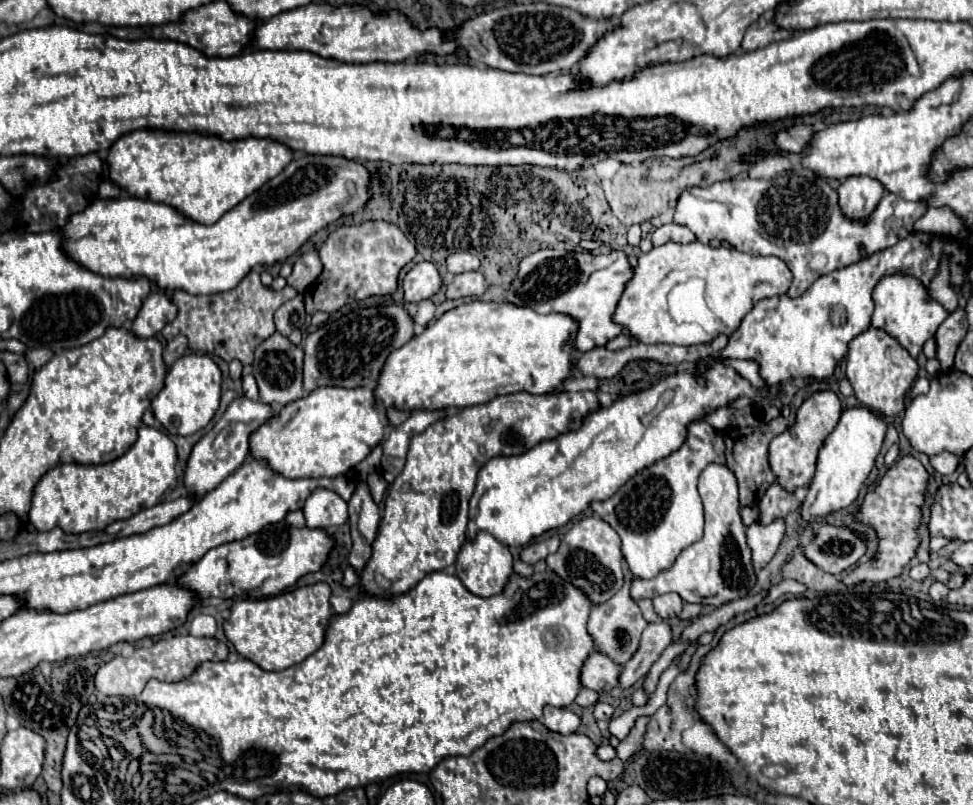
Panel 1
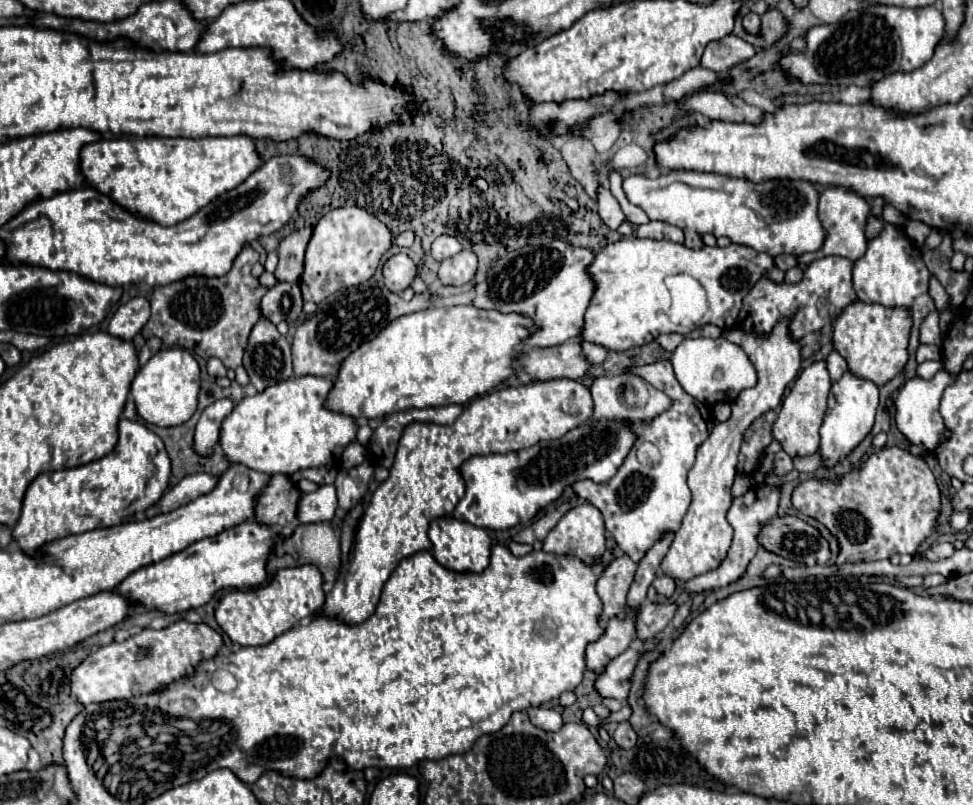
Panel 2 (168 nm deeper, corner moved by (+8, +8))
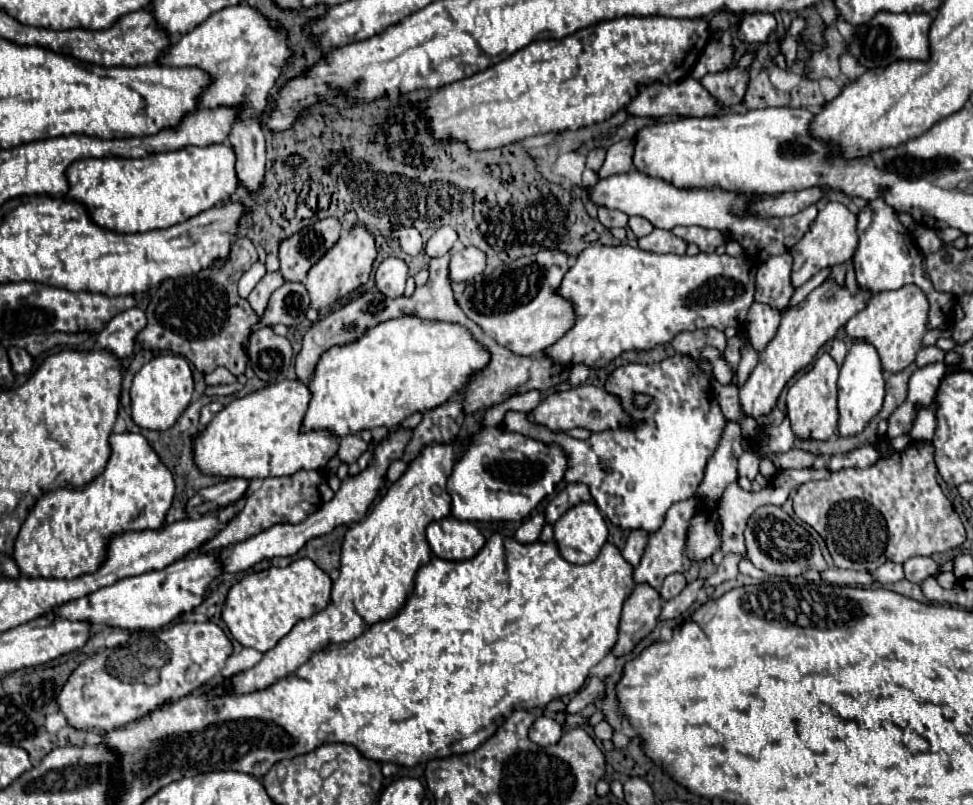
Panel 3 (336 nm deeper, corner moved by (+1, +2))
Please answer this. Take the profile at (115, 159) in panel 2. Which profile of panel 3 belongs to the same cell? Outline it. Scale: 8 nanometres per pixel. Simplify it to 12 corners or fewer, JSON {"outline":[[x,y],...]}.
{"outline":[[226,143],[80,159],[68,197],[110,231],[154,231],[238,189]]}

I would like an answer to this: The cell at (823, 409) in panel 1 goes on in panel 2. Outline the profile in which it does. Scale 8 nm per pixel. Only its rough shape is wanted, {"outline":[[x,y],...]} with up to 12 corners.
{"outline":[[825,361],[795,379],[773,425],[791,457],[819,449],[831,379]]}

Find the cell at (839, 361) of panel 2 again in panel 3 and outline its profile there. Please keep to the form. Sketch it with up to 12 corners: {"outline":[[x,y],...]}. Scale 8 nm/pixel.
{"outline":[[834,339],[830,357],[838,367],[848,355],[848,345]]}

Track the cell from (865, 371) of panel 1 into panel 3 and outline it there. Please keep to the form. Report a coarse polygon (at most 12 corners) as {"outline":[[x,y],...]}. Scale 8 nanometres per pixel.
{"outline":[[906,285],[870,297],[846,323],[900,373],[922,347],[926,295]]}

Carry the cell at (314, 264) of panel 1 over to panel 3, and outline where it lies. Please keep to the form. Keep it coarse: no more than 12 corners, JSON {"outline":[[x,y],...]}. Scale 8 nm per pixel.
{"outline":[[324,219],[284,239],[282,277],[304,281],[338,241],[338,219]]}

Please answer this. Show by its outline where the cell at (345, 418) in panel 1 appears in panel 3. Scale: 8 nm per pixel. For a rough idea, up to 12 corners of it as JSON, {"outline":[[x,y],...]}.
{"outline":[[302,381],[234,399],[194,441],[206,475],[322,471],[328,429],[302,431]]}

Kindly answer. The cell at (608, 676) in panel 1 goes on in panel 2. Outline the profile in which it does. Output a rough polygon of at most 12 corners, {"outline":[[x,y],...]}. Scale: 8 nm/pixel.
{"outline":[[637,609],[611,617],[601,639],[587,645],[595,673],[635,641]]}

